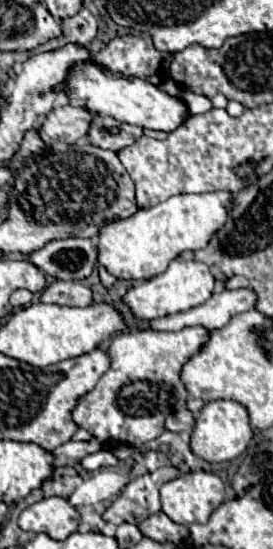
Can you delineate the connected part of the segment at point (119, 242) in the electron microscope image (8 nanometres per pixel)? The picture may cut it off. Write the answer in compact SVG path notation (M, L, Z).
M179 194L153 208L141 208L129 218L113 220L99 232L97 262L121 280L147 280L161 274L183 250L199 250L217 232L231 206L231 194Z

